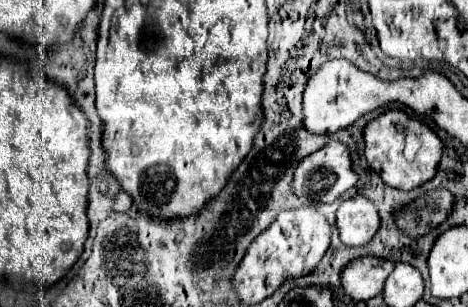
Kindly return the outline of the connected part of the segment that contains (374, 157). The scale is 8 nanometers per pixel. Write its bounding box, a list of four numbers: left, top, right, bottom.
[364,109,442,191]

